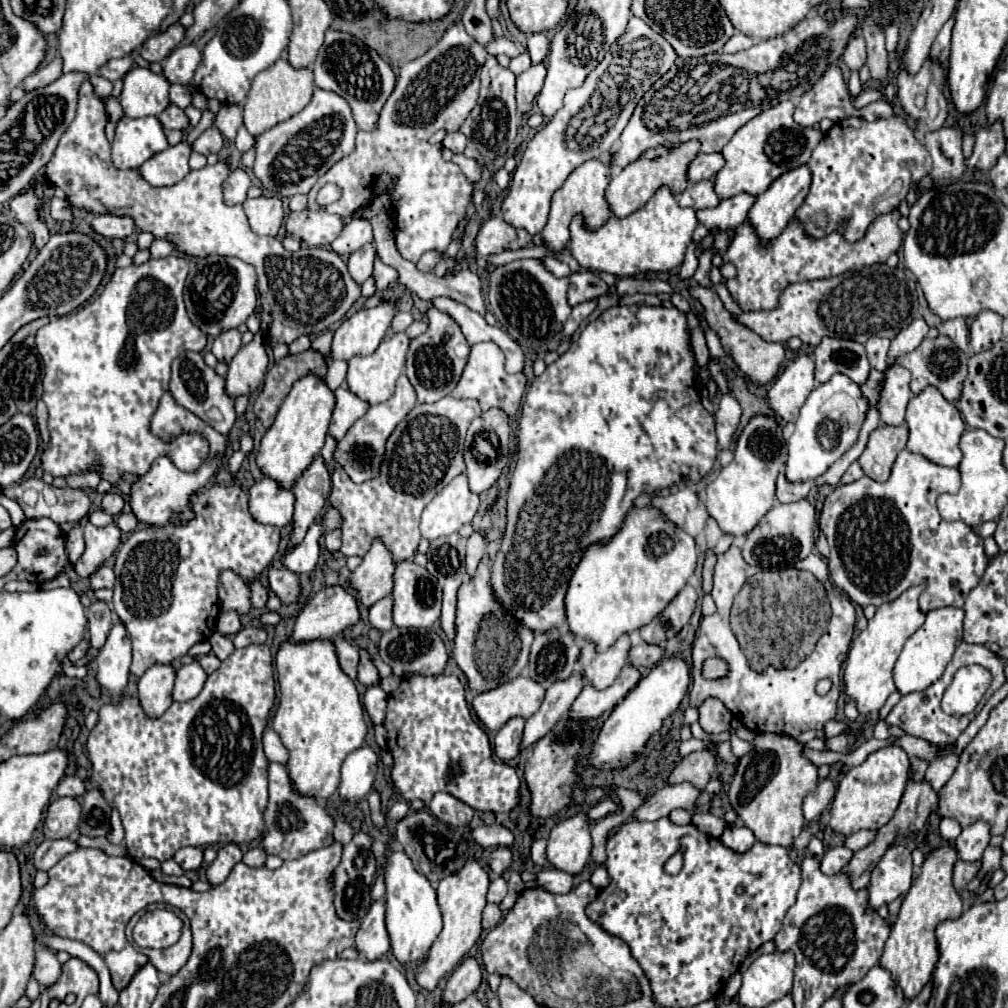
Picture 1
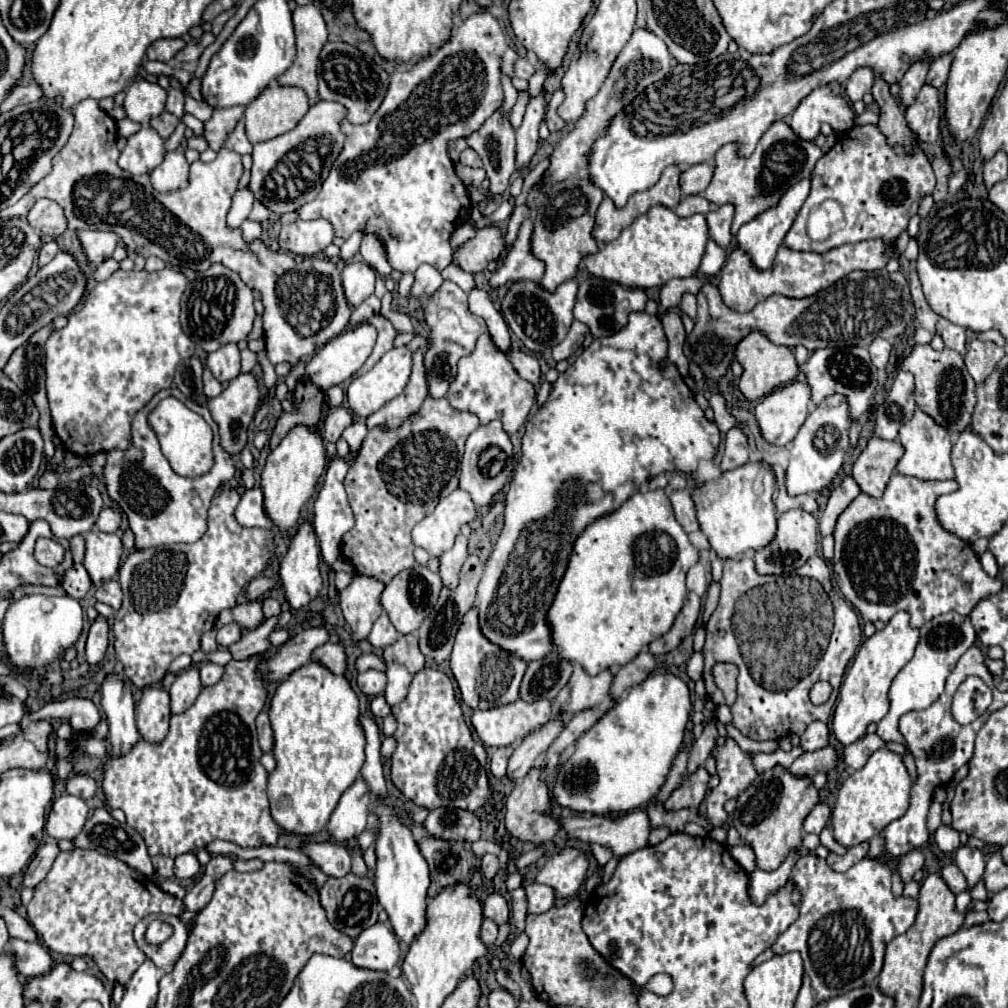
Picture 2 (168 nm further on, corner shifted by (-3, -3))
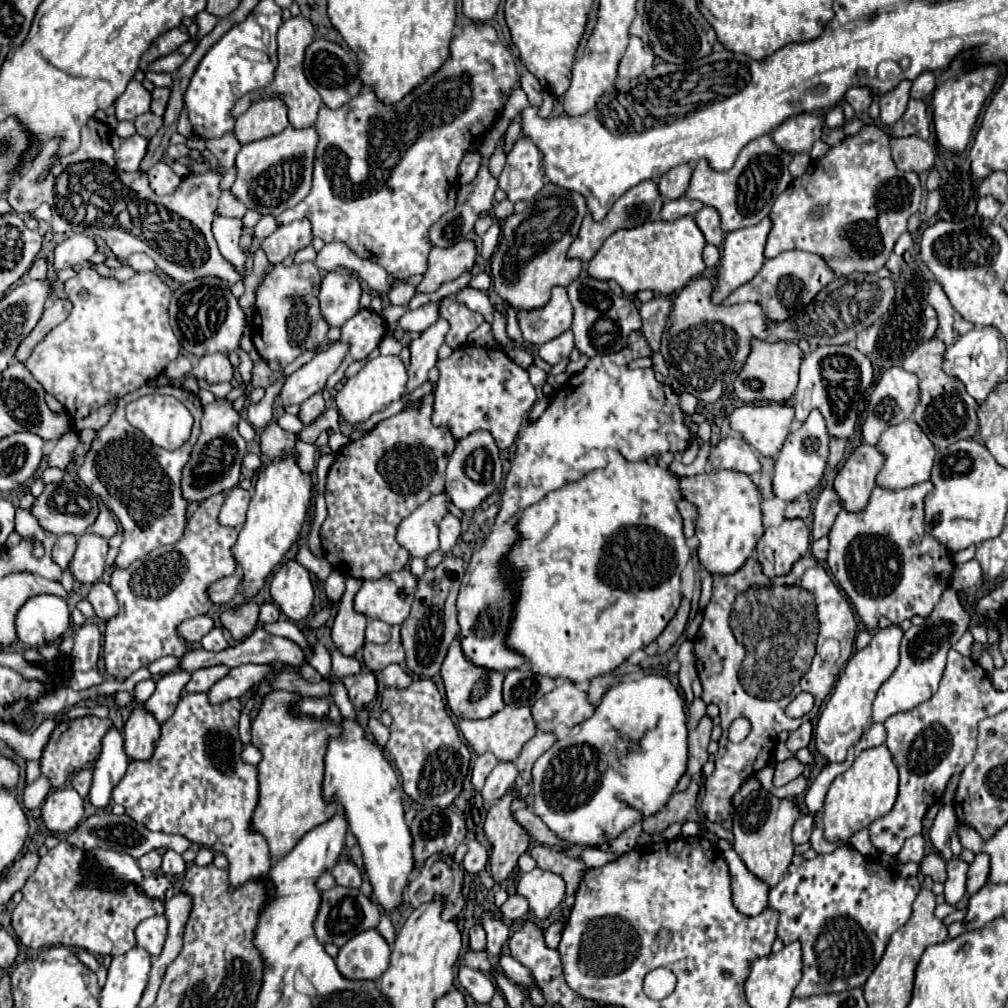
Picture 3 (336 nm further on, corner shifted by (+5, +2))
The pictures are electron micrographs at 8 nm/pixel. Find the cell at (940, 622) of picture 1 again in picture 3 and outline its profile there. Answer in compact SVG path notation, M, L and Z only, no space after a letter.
M947 588L947 592L941 596L941 602L925 618L923 626L911 626L905 632L901 640L901 664L877 692L877 698L873 702L873 722L883 724L889 716L911 710L923 700L929 700L937 692L939 680L945 670L947 652L967 632L969 622L971 622L971 614L961 606L955 590Z

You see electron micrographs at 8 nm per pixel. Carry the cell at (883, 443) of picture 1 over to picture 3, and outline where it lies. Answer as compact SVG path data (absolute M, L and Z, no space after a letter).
M861 444L847 458L843 468L835 476L835 490L841 498L843 508L859 512L867 506L875 478L885 462L883 452L871 444Z

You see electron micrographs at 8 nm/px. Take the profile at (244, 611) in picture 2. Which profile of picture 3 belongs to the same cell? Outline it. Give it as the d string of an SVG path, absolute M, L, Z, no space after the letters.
M245 602L241 606L223 610L219 620L235 640L243 640L243 636L249 636L255 630L257 616L259 616L259 606L255 602Z

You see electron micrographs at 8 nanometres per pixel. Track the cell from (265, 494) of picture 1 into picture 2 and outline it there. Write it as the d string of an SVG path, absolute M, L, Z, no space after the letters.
M259 487L247 489L241 495L241 501L235 509L235 519L243 527L263 527L263 529L267 529L271 525L269 517L263 511L263 491Z

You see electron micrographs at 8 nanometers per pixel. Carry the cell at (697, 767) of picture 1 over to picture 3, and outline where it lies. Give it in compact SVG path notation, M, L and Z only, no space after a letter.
M695 774L691 778L691 784L685 792L673 792L667 804L653 816L647 816L643 820L643 832L655 834L665 830L673 822L687 822L687 820L697 820L695 804L697 804L697 794L699 794L699 784L701 784L701 774Z

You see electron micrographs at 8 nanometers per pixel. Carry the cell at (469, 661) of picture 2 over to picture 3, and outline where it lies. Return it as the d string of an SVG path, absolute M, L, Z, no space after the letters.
M455 638L449 646L449 652L445 656L445 662L441 666L441 676L443 676L443 684L445 684L445 694L447 694L447 702L451 712L457 718L489 718L491 714L499 712L505 704L503 704L503 680L505 680L505 672L499 670L489 670L483 666L475 666L461 648L459 638Z

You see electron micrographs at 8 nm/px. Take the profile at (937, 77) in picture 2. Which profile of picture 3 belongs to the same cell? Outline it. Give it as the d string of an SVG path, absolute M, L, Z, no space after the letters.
M927 70L927 72L921 72L921 74L913 80L911 96L913 96L913 98L923 98L923 100L927 100L933 90L935 90L935 74Z

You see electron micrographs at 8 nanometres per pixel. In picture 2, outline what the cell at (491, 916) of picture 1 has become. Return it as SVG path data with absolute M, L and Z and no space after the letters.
M483 919L483 925L481 925L481 941L485 945L493 945L495 939L497 939L497 925L491 919Z

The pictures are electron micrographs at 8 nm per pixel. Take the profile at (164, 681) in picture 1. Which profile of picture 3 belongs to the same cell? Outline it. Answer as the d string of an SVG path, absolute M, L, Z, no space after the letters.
M137 704L125 722L123 734L127 756L133 760L149 760L159 740L159 722L143 704Z

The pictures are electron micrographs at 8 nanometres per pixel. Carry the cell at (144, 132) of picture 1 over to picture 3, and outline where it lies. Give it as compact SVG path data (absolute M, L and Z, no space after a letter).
M133 134L131 138L123 140L121 148L115 152L115 160L117 160L117 166L125 172L133 172L141 166L141 160L145 158L147 154L147 144L149 140L139 136L139 134Z

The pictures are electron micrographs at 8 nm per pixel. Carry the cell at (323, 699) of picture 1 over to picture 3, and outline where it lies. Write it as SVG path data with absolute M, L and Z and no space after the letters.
M271 690L253 720L253 746L263 754L259 762L259 804L253 814L253 828L261 832L267 842L271 856L283 858L295 844L315 826L327 822L337 810L337 802L323 798L325 778L325 752L331 738L339 738L343 732L343 718L339 706L331 704L325 718L295 712L295 702L305 696L291 690Z

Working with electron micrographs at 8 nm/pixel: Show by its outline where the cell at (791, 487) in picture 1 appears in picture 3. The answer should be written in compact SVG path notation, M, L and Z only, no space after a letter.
M801 496L801 498L797 498L797 500L787 504L785 518L807 518L809 512L811 512L811 504L809 504L807 498Z

